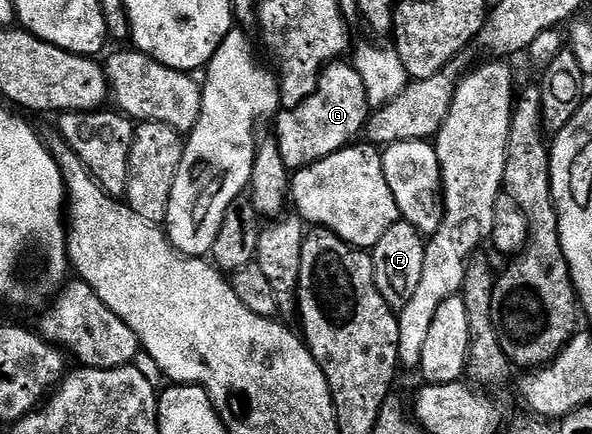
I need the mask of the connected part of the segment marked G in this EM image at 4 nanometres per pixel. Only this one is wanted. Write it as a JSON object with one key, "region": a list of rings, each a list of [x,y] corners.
{"region":[[[346,61],[330,63],[322,70],[312,97],[308,97],[299,107],[279,110],[276,116],[276,138],[284,165],[291,169],[307,167],[342,147],[351,146],[363,134],[371,114],[368,93],[357,69]]]}

